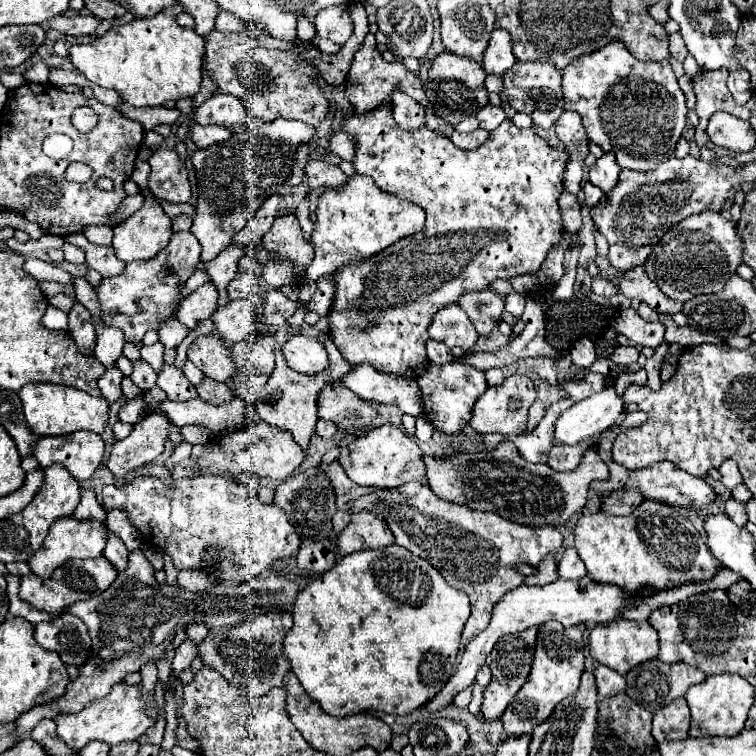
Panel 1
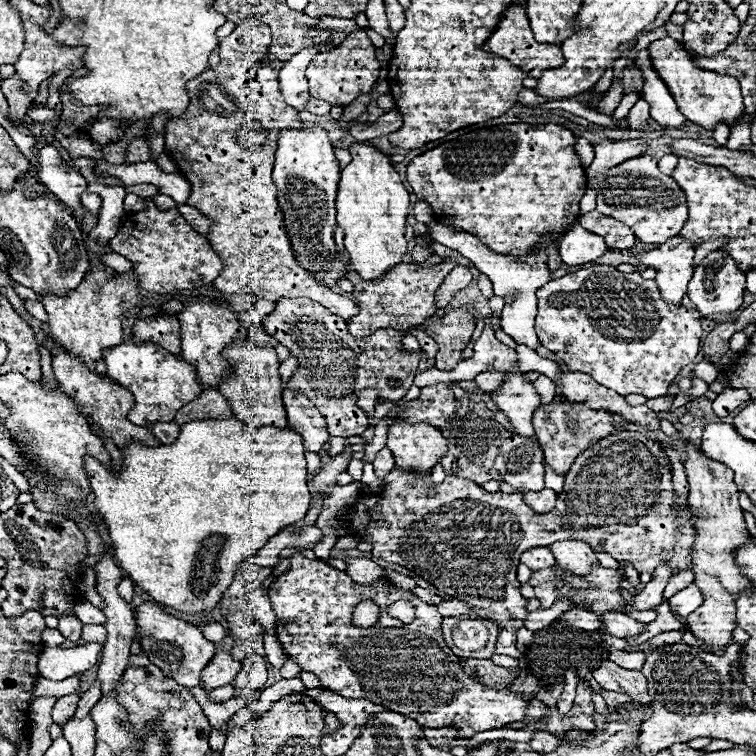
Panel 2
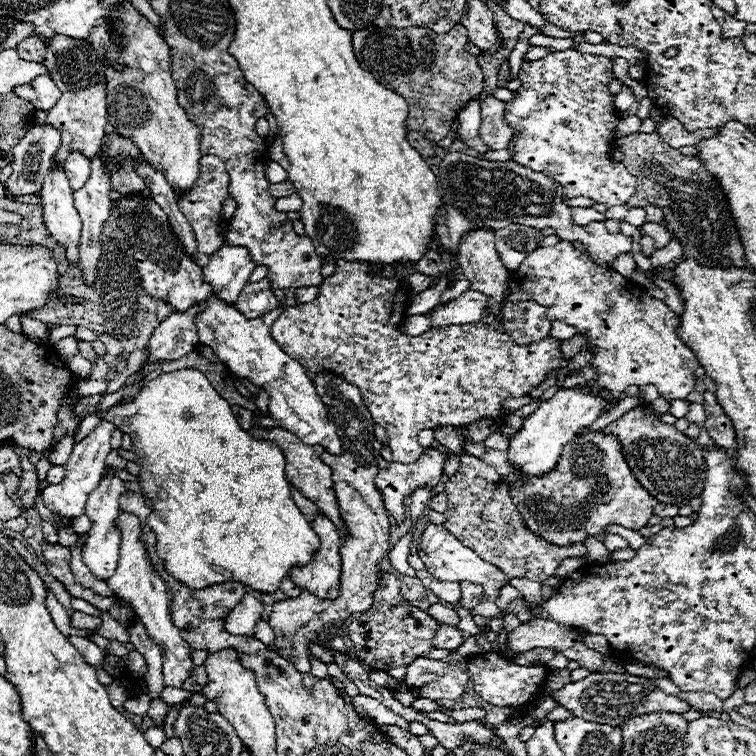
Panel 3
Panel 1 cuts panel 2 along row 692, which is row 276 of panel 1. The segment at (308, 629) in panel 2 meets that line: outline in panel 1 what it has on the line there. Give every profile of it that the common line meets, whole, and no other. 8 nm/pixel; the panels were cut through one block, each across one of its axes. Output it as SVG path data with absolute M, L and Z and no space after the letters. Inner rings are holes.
M378 106L366 114L350 114L344 120L342 126L344 132L352 134L356 138L356 156L354 156L354 170L358 174L370 176L374 178L374 182L384 190L384 192L392 192L398 198L410 200L414 204L418 204L424 212L426 212L426 224L420 232L416 232L414 236L402 238L400 242L396 242L394 246L386 248L382 254L370 258L370 260L362 260L356 266L344 266L340 268L340 272L336 274L336 298L334 298L334 306L332 312L328 314L330 320L330 338L334 340L334 344L338 346L338 350L344 354L346 360L352 362L352 366L360 364L360 362L370 362L376 370L386 372L386 374L398 374L404 378L418 378L424 374L426 366L428 366L428 356L426 356L426 342L428 342L428 324L432 322L432 316L440 310L446 308L448 304L454 304L464 292L480 292L490 288L490 284L494 280L510 280L514 276L522 276L522 274L534 274L540 264L544 262L546 254L550 252L552 246L560 244L560 240L564 238L564 228L562 228L562 218L560 218L560 210L558 210L558 198L564 192L564 168L568 162L568 154L562 150L556 150L552 146L546 144L544 138L540 138L532 128L516 128L512 124L512 120L504 120L496 130L490 132L490 138L476 150L460 150L454 148L450 138L444 138L442 134L436 134L428 128L420 128L414 132L404 132L396 126L394 118L392 118L392 108L390 106Z

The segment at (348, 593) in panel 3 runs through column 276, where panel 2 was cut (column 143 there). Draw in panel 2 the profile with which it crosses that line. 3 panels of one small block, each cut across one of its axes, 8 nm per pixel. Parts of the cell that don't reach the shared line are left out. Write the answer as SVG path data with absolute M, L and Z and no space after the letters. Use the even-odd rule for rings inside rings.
M144 602L138 606L136 622L138 622L140 646L142 646L142 652L148 656L148 660L154 666L158 666L164 672L164 676L176 680L180 686L186 686L186 688L200 686L200 672L216 654L214 644L202 636L200 628L180 618L174 618L172 614L166 614L154 602Z

